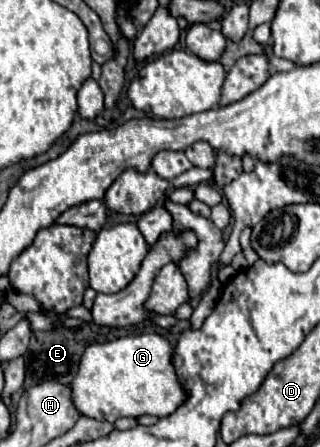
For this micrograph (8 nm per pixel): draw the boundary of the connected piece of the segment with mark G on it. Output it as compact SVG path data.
M155 332L91 344L79 362L79 372L71 386L73 404L77 404L83 416L107 422L125 416L139 418L143 414L165 418L187 400L187 392L177 378L173 356L175 348L169 338Z

